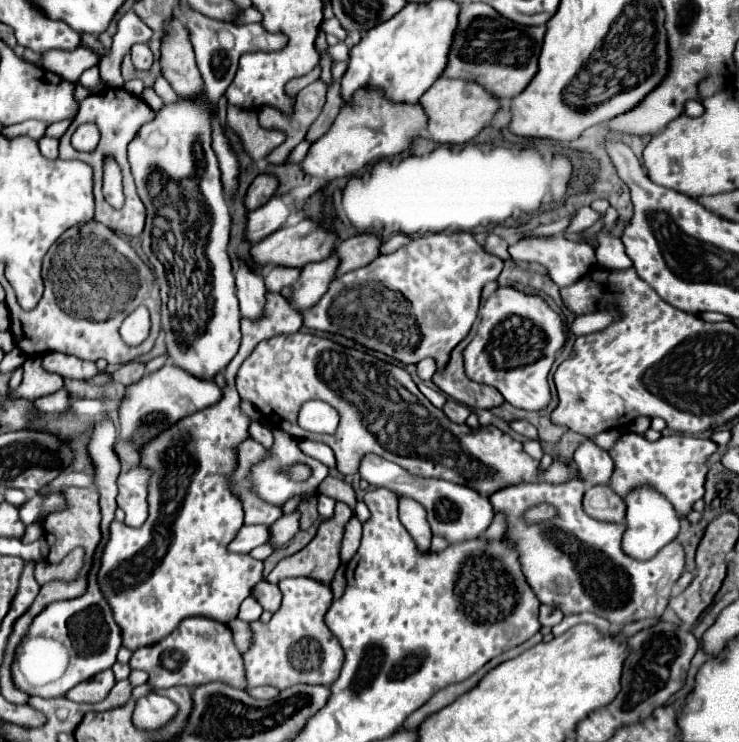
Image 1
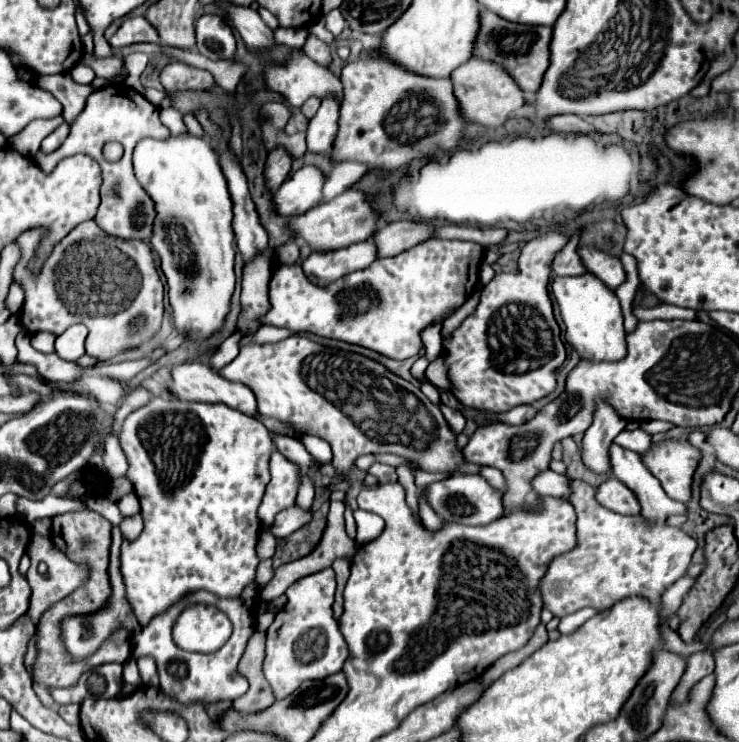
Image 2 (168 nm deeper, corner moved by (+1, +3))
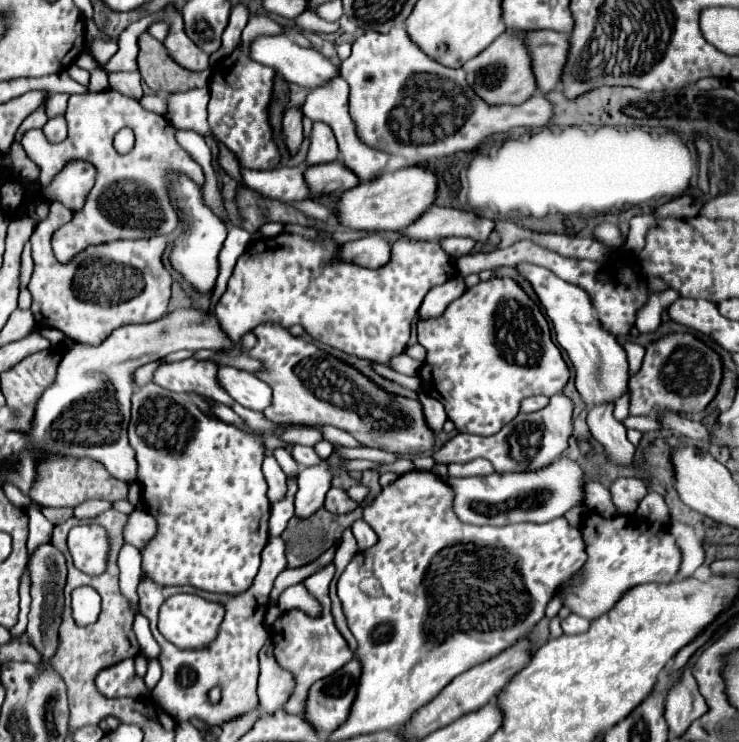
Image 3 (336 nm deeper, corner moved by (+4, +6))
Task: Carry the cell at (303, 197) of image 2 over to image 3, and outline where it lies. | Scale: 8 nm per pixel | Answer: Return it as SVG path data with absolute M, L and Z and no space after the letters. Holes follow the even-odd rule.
M339 162L307 166L303 170L305 184L313 196L333 196L359 184L357 176Z

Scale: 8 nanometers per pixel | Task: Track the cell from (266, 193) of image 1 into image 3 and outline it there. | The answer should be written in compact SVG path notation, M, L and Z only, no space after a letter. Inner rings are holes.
M291 108L283 116L283 140L285 140L285 146L287 146L291 156L297 154L297 150L299 150L299 146L303 142L301 118L303 118L303 112L297 110L297 108Z

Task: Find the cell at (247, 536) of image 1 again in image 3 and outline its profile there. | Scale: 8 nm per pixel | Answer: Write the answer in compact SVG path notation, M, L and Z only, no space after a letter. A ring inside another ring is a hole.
M321 462L319 466L301 468L297 476L297 494L295 494L295 516L311 516L323 506L325 494L331 488L331 468L327 462Z

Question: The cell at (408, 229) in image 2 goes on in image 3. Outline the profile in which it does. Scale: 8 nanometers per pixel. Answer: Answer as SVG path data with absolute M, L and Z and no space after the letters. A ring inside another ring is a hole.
M431 206L423 216L419 216L409 228L401 230L403 238L419 242L419 240L441 240L449 238L449 234L487 234L487 236L469 236L477 242L487 242L489 234L493 232L495 222L487 220L483 216L477 216L475 226L475 214L453 210L453 208L439 208ZM443 234L443 236L437 236Z

